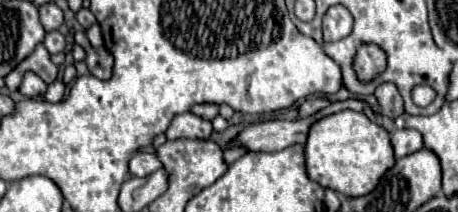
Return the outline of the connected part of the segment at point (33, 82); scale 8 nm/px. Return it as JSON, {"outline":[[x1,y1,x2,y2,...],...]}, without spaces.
{"outline":[[25,72,23,74,23,82,21,82,21,86,19,86,19,92,23,94,23,96,27,96,27,98,35,98,35,100,39,100,39,98,43,98,43,94,47,92,47,84,35,74,35,72]]}

